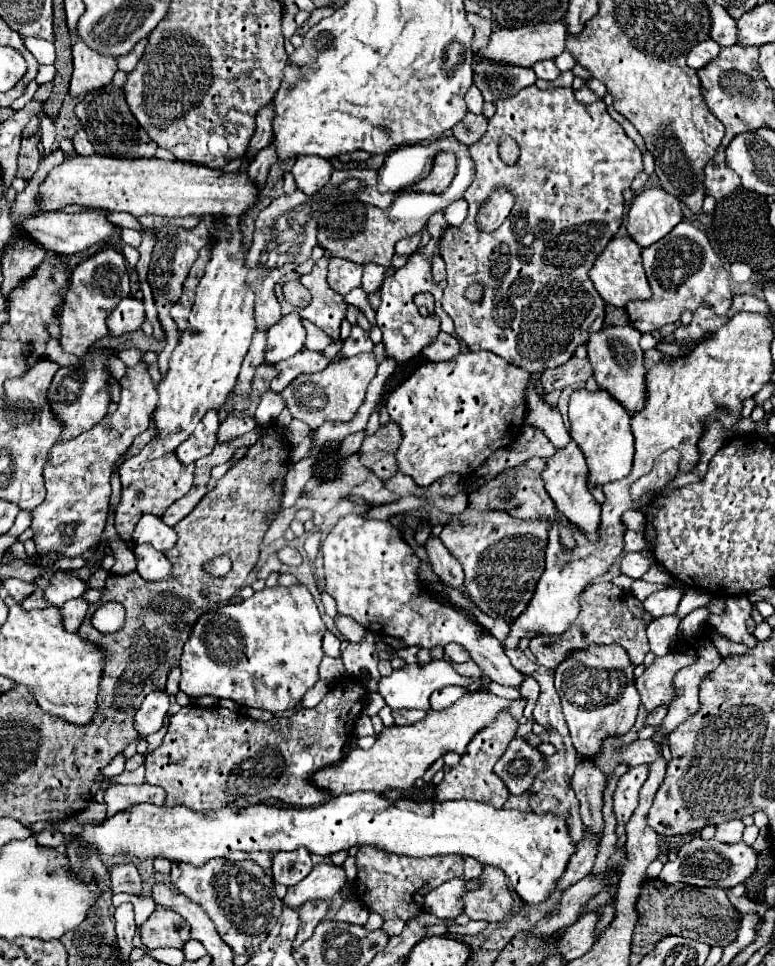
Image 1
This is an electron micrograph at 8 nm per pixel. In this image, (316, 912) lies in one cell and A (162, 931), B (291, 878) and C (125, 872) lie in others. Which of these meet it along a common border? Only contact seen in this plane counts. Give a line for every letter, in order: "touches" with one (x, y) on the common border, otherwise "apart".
A: apart
B: apart
C: apart

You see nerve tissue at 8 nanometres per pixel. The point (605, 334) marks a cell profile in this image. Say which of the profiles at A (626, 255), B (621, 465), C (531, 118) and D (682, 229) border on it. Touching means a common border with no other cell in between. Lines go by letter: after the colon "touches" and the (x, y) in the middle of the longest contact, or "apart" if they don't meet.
A: apart
B: touches (617, 400)
C: touches (593, 334)
D: touches (635, 328)

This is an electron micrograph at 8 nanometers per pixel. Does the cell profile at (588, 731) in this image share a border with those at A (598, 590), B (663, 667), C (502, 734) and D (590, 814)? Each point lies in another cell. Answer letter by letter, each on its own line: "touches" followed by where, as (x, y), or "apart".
A: touches (597, 645)
B: touches (637, 691)
C: apart
D: touches (587, 760)

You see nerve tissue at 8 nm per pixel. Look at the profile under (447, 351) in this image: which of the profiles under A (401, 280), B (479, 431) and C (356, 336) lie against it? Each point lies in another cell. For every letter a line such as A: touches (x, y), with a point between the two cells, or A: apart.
A: touches (430, 343)
B: touches (441, 361)
C: apart

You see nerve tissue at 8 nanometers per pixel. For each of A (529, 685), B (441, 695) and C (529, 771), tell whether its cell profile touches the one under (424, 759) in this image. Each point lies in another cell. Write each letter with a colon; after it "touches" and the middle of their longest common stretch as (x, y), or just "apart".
A: touches (525, 704)
B: touches (449, 705)
C: apart

